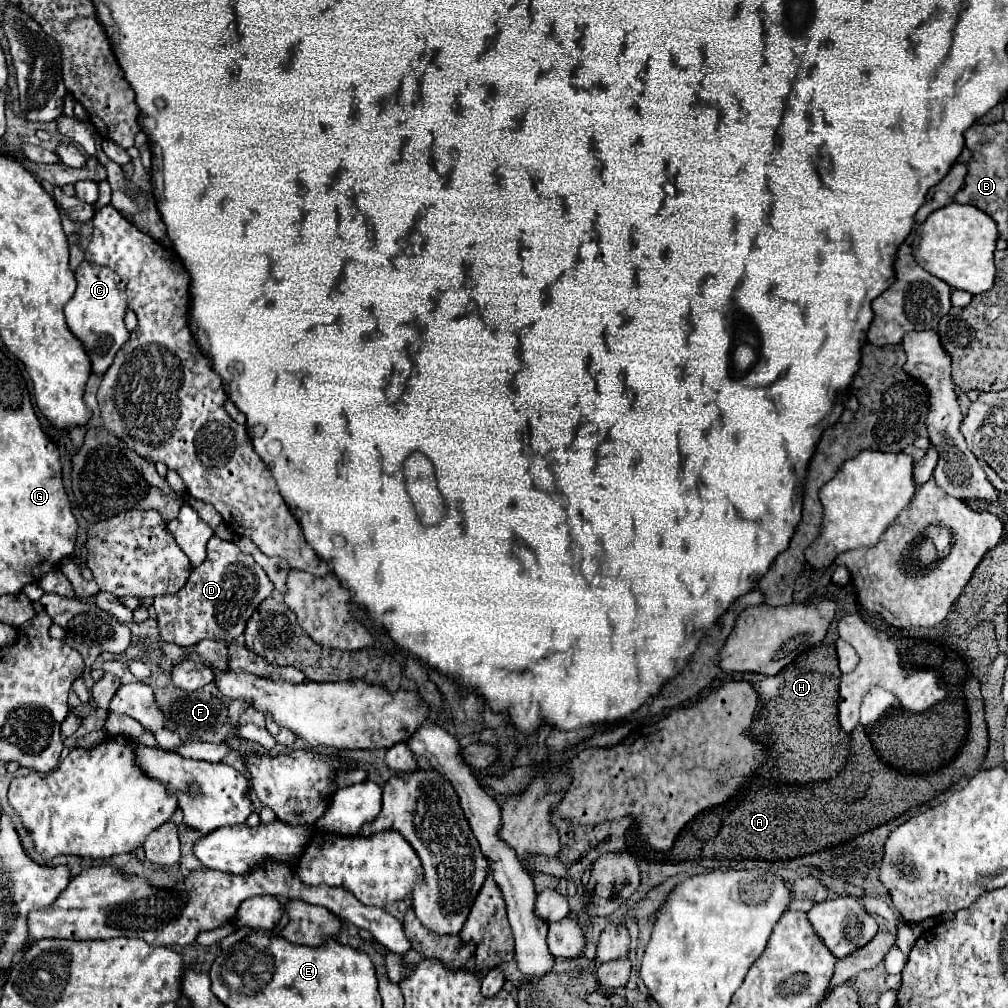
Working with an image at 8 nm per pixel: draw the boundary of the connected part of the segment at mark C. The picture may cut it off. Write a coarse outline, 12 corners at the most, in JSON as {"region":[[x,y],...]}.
{"region":[[82,260],[64,306],[92,370],[104,374],[130,332],[126,282]]}

